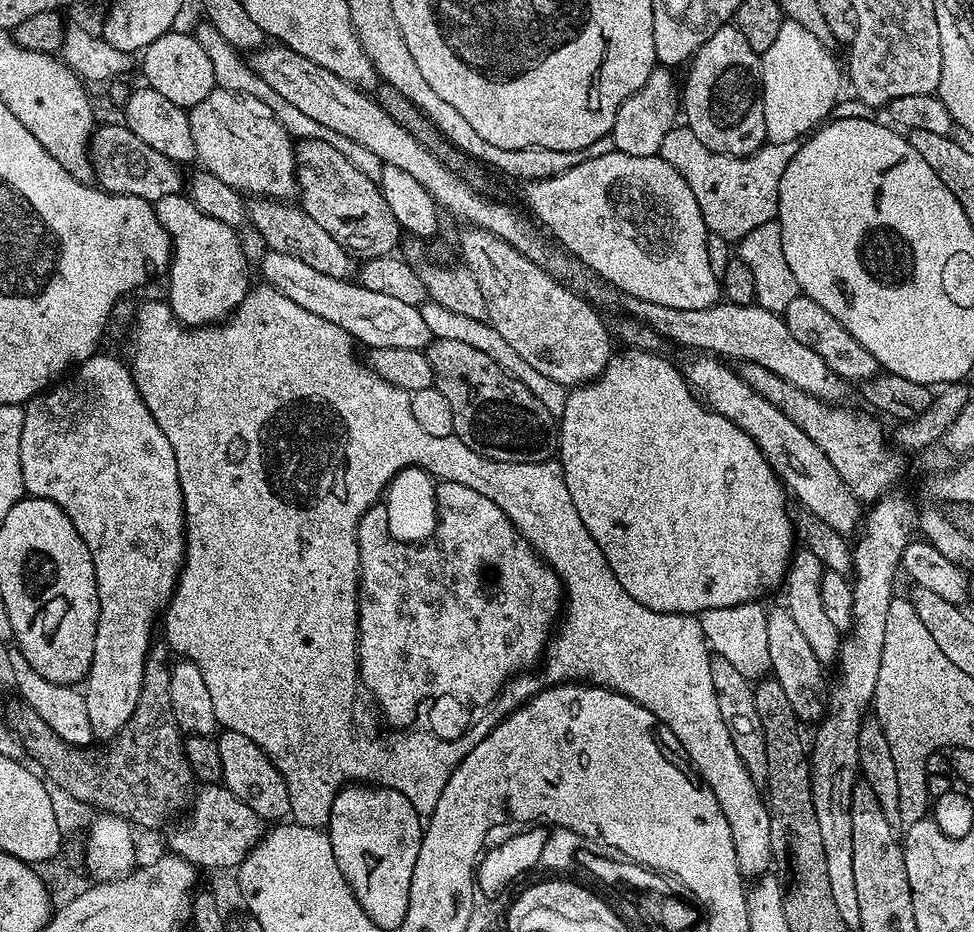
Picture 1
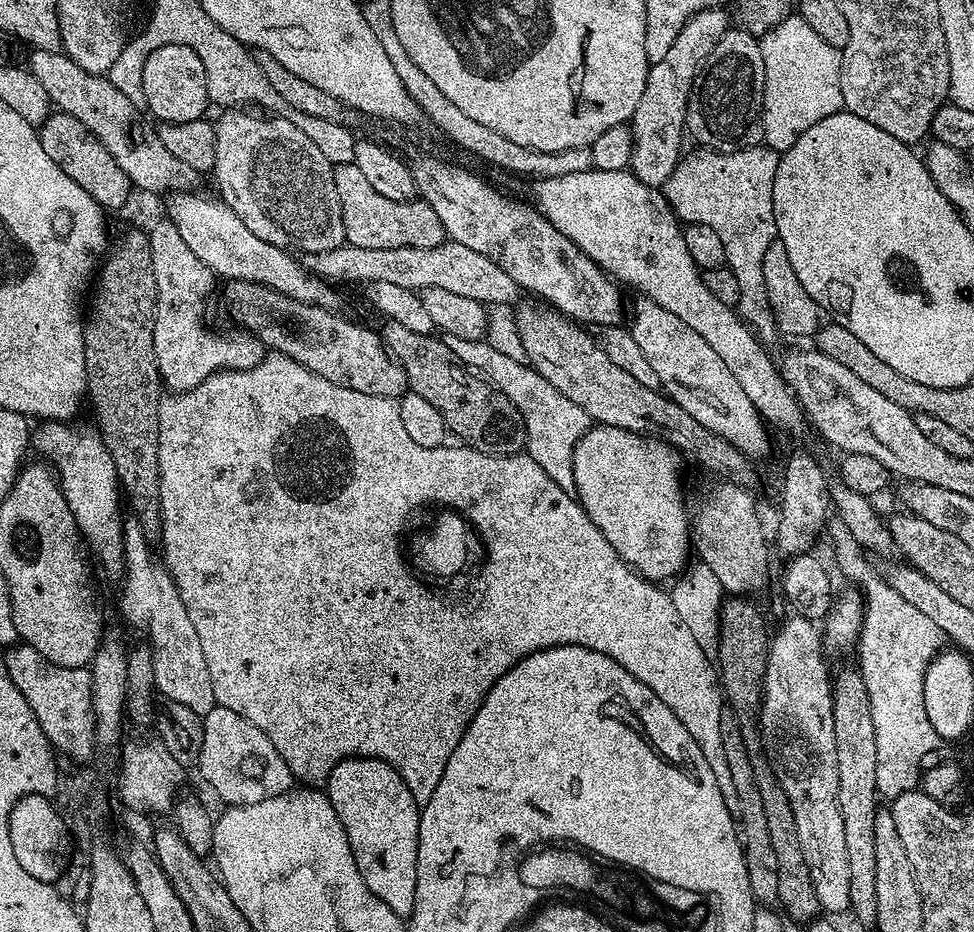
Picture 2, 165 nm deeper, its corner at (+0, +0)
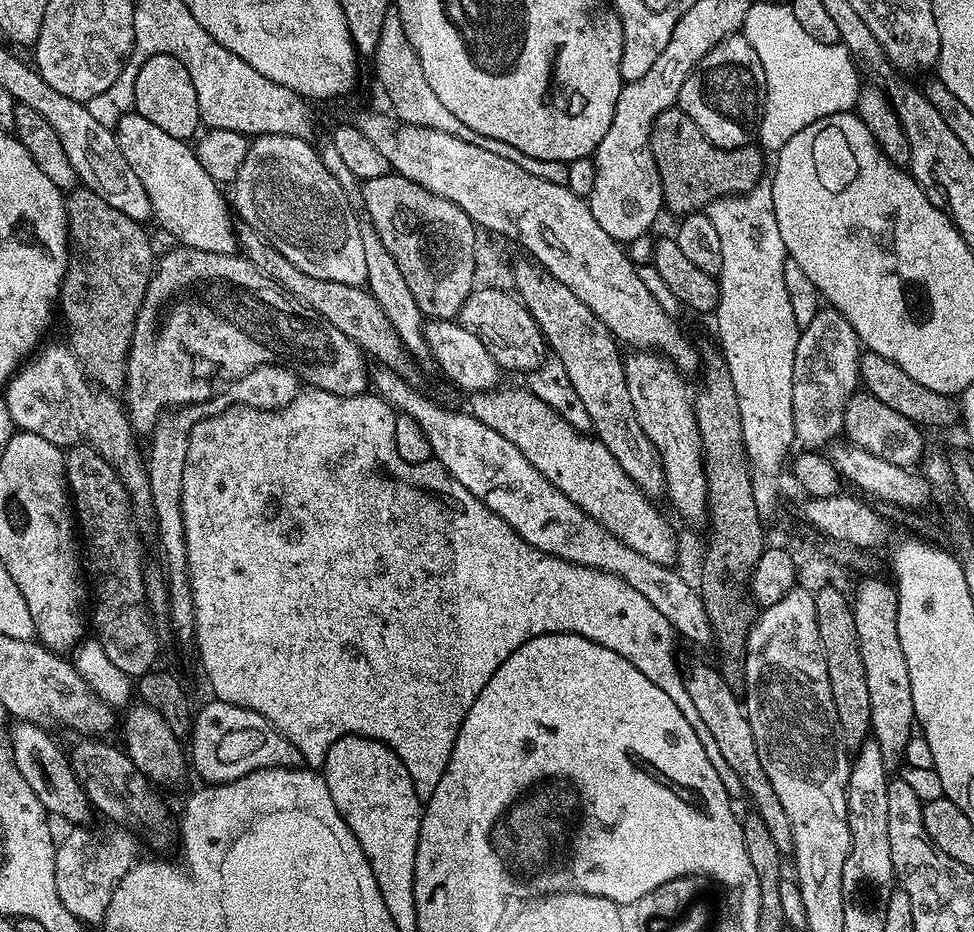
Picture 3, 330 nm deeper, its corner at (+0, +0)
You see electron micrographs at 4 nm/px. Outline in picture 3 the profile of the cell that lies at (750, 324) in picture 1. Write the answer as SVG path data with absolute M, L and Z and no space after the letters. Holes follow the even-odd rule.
M867 390L852 393L844 411L844 431L847 443L862 446L862 450L870 450L877 458L886 458L886 462L894 462L894 466L915 469L926 455L924 438L921 429L912 421L902 418L898 410L890 410L886 402L874 398Z

